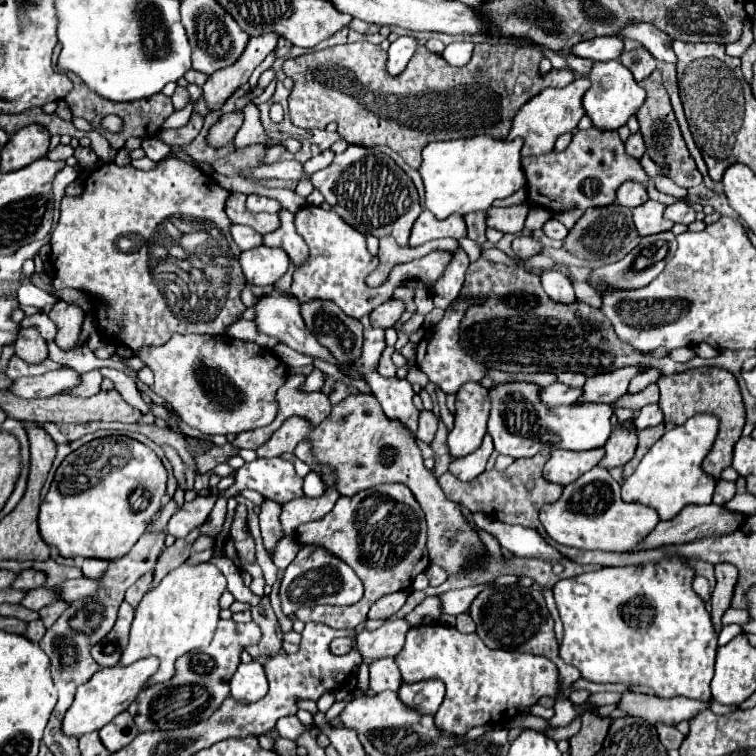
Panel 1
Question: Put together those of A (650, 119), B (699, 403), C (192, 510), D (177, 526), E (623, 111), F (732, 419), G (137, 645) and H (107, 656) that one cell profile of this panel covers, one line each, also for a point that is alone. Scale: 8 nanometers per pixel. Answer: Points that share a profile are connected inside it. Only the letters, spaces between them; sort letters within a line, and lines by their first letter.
A
B F
C D
E
G
H

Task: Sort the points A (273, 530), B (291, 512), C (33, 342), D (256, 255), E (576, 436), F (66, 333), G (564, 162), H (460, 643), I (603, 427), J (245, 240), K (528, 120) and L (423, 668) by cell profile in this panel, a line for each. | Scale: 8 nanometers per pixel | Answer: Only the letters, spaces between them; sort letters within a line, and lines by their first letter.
A
B
C
D
E I
F
G
H L
J
K

